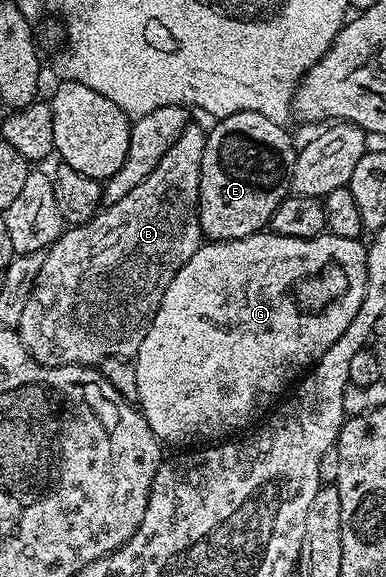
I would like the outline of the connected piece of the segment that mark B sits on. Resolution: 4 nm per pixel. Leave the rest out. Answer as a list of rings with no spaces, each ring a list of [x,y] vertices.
[[[196,122],[187,124],[182,130],[182,134],[174,142],[174,146],[170,146],[170,150],[166,150],[166,154],[162,154],[158,166],[154,166],[154,170],[150,170],[150,174],[146,174],[146,178],[142,182],[138,182],[138,186],[134,186],[134,190],[130,190],[130,194],[126,194],[126,198],[101,207],[100,211],[87,224],[72,226],[61,232],[60,237],[52,243],[52,247],[44,252],[42,270],[38,270],[36,284],[32,287],[32,293],[26,302],[26,310],[22,310],[22,318],[18,325],[20,339],[30,346],[30,355],[33,360],[43,364],[45,368],[57,368],[67,364],[99,366],[103,360],[111,356],[134,358],[138,354],[138,350],[142,346],[142,338],[146,338],[148,327],[152,323],[152,315],[156,313],[162,302],[162,294],[166,294],[166,286],[170,286],[174,274],[178,274],[178,270],[182,270],[182,266],[186,266],[186,262],[190,262],[190,258],[199,250],[202,243],[199,207],[200,171],[202,170],[205,135],[205,129],[200,129]]]

